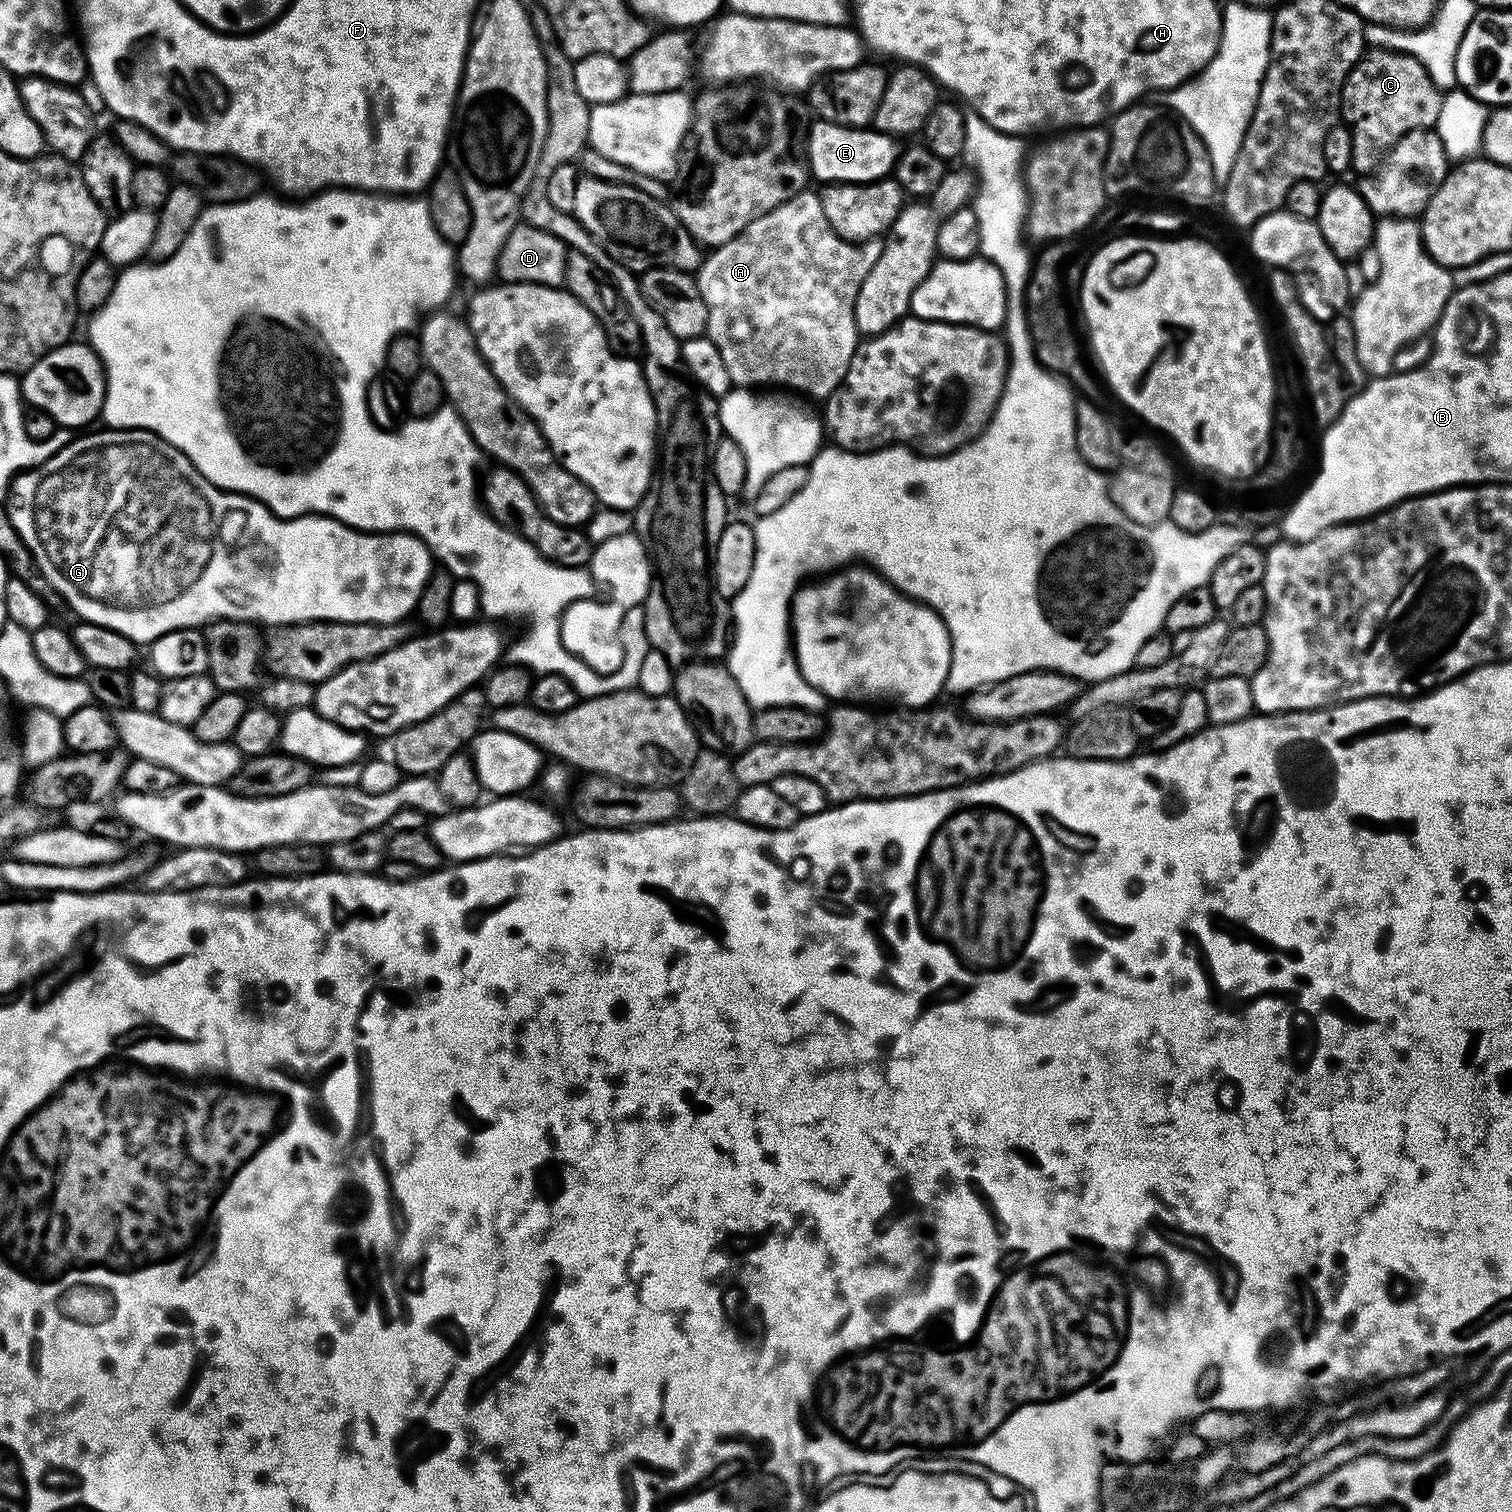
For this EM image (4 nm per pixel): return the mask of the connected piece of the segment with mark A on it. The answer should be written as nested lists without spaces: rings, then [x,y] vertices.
[[[812,190],[799,192],[797,196],[790,198],[782,206],[778,206],[774,210],[767,212],[762,218],[758,218],[754,222],[750,222],[750,226],[746,226],[743,232],[741,232],[739,236],[735,236],[730,242],[719,245],[719,247],[717,247],[715,251],[713,251],[716,253],[714,253],[713,256],[709,258],[709,260],[707,257],[707,259],[703,261],[702,267],[698,272],[698,283],[700,285],[700,293],[702,294],[702,298],[704,299],[706,306],[708,307],[708,331],[706,335],[709,340],[712,340],[718,346],[718,350],[722,354],[722,362],[726,362],[726,370],[730,374],[733,385],[739,386],[741,388],[751,389],[753,386],[760,386],[756,384],[785,384],[785,386],[788,388],[797,388],[798,391],[809,392],[809,394],[812,396],[821,396],[821,398],[827,398],[831,396],[832,393],[835,392],[843,382],[846,370],[850,366],[850,362],[852,361],[854,354],[856,353],[858,333],[856,330],[856,319],[854,318],[854,302],[856,301],[856,295],[858,294],[858,290],[860,289],[860,284],[866,278],[866,274],[872,269],[874,262],[880,256],[880,249],[881,245],[879,243],[876,244],[876,242],[860,242],[860,252],[856,252],[856,242],[843,240],[837,234],[837,232],[833,230],[832,223],[828,221],[826,210],[822,206],[819,195],[817,195],[815,191],[812,193]]]

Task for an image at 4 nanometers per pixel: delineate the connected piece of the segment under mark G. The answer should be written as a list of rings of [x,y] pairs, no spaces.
[[[132,428],[129,430],[103,430],[104,432],[92,432],[89,436],[80,436],[77,440],[69,442],[65,448],[60,448],[53,454],[49,460],[44,460],[40,465],[29,467],[27,470],[17,472],[12,477],[11,485],[8,489],[6,497],[6,507],[8,509],[8,517],[14,526],[16,533],[22,538],[22,542],[28,548],[28,553],[32,556],[32,561],[36,563],[40,570],[40,575],[46,577],[50,582],[50,586],[54,586],[54,590],[58,590],[58,594],[63,598],[65,605],[80,615],[81,621],[89,624],[97,624],[103,628],[114,630],[118,634],[122,634],[126,638],[130,638],[137,646],[151,645],[152,641],[158,637],[164,636],[168,632],[178,632],[185,628],[199,629],[201,626],[207,625],[214,620],[242,620],[245,622],[255,622],[257,625],[268,624],[267,626],[279,626],[282,624],[303,624],[304,621],[304,516],[294,516],[291,518],[281,518],[275,516],[265,504],[261,504],[253,496],[244,496],[241,492],[225,492],[222,488],[216,488],[210,483],[205,476],[195,468],[190,462],[190,458],[186,458],[186,454],[182,450],[178,450],[174,446],[170,446],[170,442],[166,442],[161,436],[155,436],[152,432],[147,432],[144,428]]]

